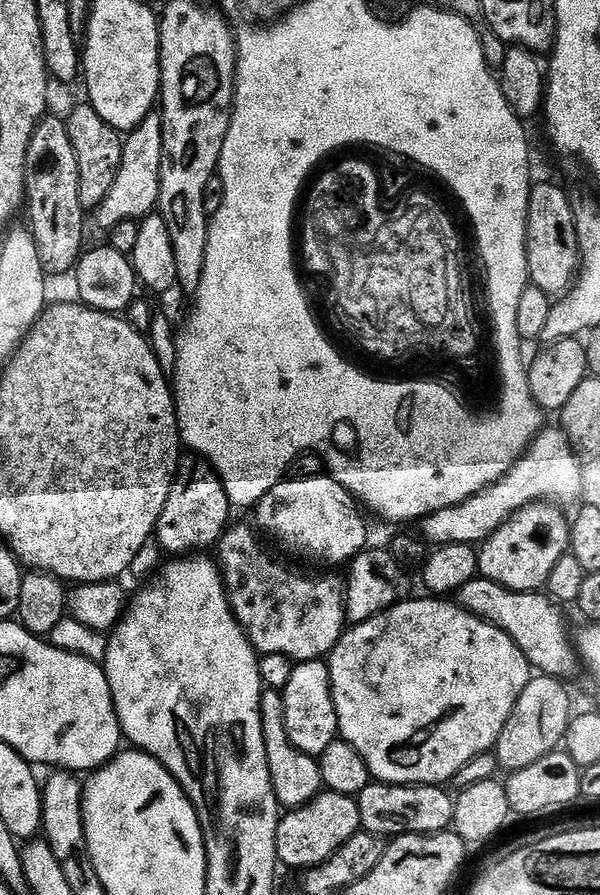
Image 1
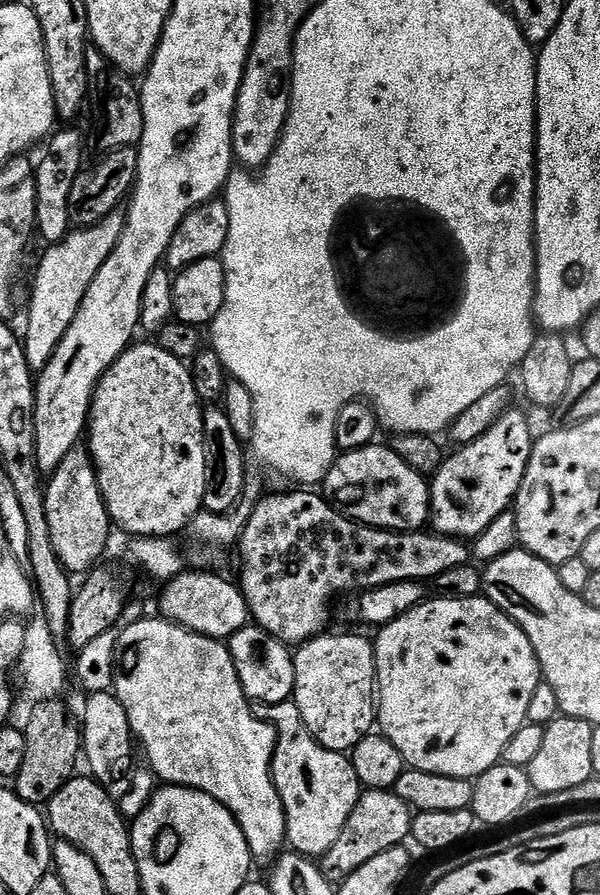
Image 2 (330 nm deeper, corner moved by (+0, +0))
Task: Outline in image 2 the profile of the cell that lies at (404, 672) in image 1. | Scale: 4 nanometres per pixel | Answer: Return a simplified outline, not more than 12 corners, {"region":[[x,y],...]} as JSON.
{"region":[[483,595],[375,633],[379,731],[408,768],[501,763],[542,683]]}

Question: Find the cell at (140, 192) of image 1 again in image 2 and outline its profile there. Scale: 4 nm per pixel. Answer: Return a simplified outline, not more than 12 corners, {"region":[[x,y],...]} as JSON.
{"region":[[115,210],[43,249],[22,347],[49,361],[123,230]]}

